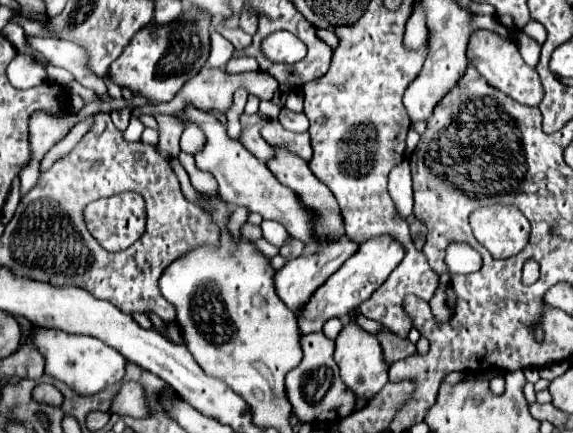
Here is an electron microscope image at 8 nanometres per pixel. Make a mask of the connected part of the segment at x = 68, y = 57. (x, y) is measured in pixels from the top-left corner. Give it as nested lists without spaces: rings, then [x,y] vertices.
[[[30,37],[30,43],[32,43],[34,49],[38,49],[42,55],[46,55],[52,65],[70,71],[80,85],[84,85],[86,89],[96,91],[98,95],[102,95],[104,101],[110,99],[104,81],[98,79],[90,71],[88,55],[84,55],[84,51],[80,51],[80,47],[76,47],[76,43],[52,41],[52,39],[36,39],[36,37]]]

